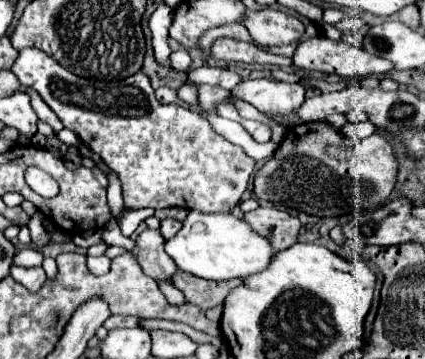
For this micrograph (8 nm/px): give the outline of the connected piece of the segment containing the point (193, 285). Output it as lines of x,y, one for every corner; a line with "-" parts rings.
177,271
171,277
171,283
183,291
185,299
201,309
211,309
219,303
225,301
227,293
239,285
239,279
229,279
229,281
207,281
207,279
199,279
193,275
187,275
183,271

